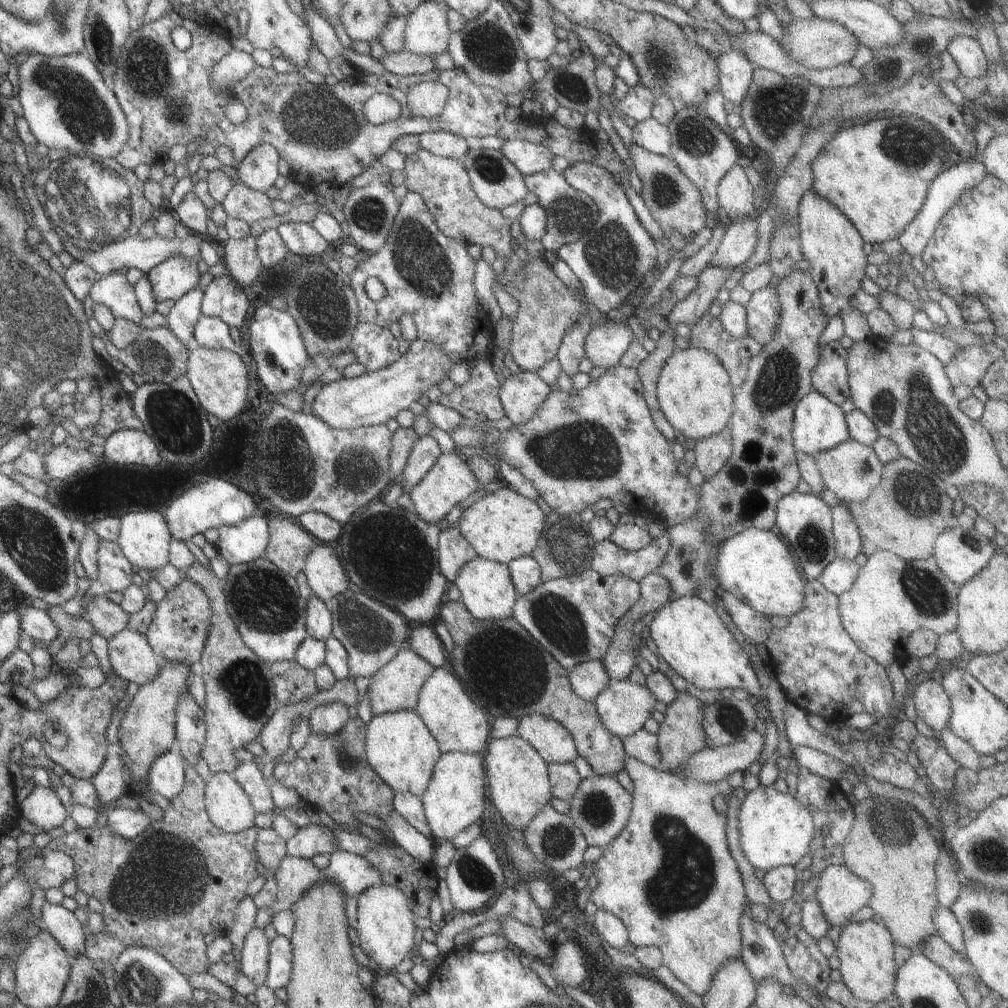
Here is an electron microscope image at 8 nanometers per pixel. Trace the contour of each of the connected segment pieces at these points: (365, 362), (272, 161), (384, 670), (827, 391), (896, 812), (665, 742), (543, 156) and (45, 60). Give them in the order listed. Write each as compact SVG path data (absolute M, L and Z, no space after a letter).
M358 322L345 352L351 352L355 362L364 366L366 371L376 371L400 357L397 351L398 340L386 327Z
M267 143L254 146L238 162L237 178L254 191L264 193L274 185L280 175L277 171L279 155L275 148Z
M405 648L399 649L387 664L376 670L371 676L366 691L371 700L372 716L386 713L387 711L410 710L413 711L416 705L416 694L419 692L424 680L436 668L413 651Z
M829 341L822 347L818 361L811 371L810 387L836 405L850 397L846 350L838 341Z
M869 792L865 799L857 801L850 809L854 817L842 848L842 864L849 872L871 885L872 893L867 901L865 913L877 914L881 918L880 923L889 931L894 944L916 952L918 946L929 935L935 935L931 914L937 905L934 864L941 844L923 817L911 805L899 799L871 795Z
M676 691L676 697L671 701L658 720L657 744L660 756L659 769L662 771L673 772L680 769L694 752L705 747L705 735L702 729L702 714L705 705L685 691Z
M506 139L499 152L523 175L551 169L554 156L541 143Z
M83 51L63 56L46 57L30 54L17 67L17 102L21 106L21 116L33 138L40 145L57 151L65 151L68 157L83 154L93 157L111 157L125 146L128 139L128 124L124 119L112 91L112 77L101 76L92 60Z

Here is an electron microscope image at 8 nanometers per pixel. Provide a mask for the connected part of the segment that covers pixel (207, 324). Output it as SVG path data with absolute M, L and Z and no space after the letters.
M200 314L192 328L192 343L210 349L236 351L238 346L231 340L229 327L217 317Z

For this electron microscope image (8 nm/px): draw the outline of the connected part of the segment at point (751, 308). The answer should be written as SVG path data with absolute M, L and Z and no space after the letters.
M767 285L750 294L746 308L746 332L758 343L766 345L775 334L780 311L776 286Z

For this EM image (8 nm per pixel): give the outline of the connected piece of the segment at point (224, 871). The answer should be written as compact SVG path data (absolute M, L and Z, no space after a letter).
M193 765L184 768L184 783L181 790L172 796L170 805L162 815L130 839L116 835L111 829L96 825L77 828L71 833L60 833L45 846L64 852L74 862L76 888L85 896L93 896L101 904L101 916L105 932L90 934L87 930L83 954L103 975L104 983L111 982L114 962L119 953L129 945L143 945L162 956L181 974L204 972L209 966L203 936L207 932L225 934L234 917L236 904L245 896L247 883L266 873L259 863L253 843L255 827L240 833L226 833L215 828L208 819L203 802L204 782Z

